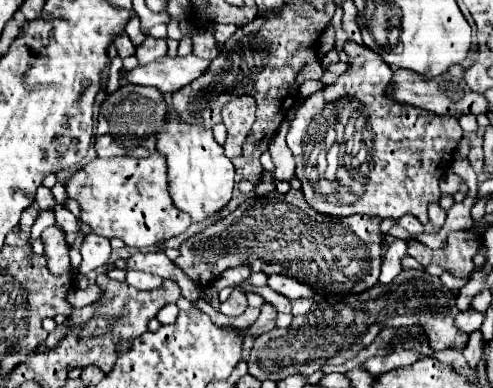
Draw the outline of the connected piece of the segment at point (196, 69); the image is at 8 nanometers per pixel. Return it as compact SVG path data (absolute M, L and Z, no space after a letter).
M188 54L188 56L164 56L160 60L154 60L146 66L136 66L132 70L120 70L120 78L128 80L130 84L140 86L152 86L158 88L162 94L174 94L194 78L198 78L208 68L208 62Z

